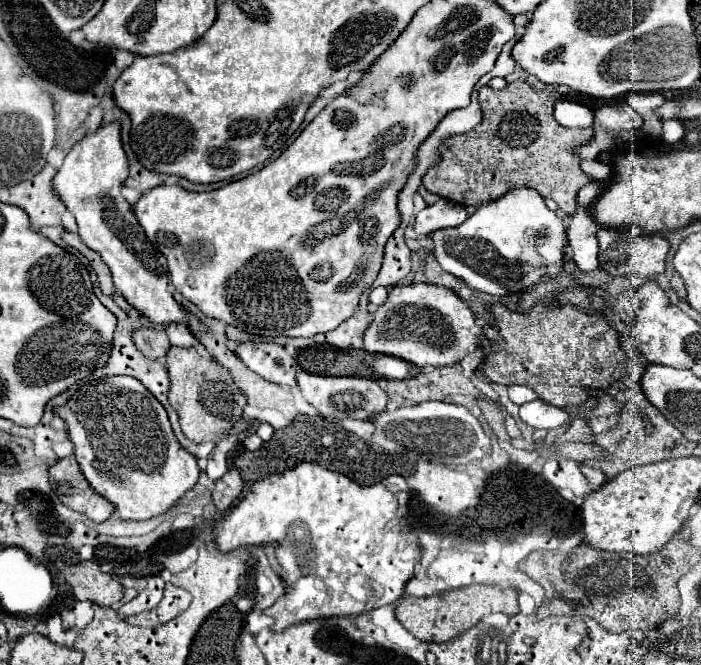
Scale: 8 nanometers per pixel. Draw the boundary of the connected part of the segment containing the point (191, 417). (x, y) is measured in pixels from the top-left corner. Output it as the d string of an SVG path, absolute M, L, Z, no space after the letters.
M171 347L167 353L167 371L169 371L169 403L179 415L181 429L187 439L195 443L203 441L219 441L223 435L231 431L231 425L243 417L243 407L247 405L247 397L235 385L233 377L219 363L209 361L197 349L189 347Z

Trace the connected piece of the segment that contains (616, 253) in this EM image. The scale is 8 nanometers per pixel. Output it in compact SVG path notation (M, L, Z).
M599 229L599 263L611 275L641 275L657 277L665 271L665 257L669 253L669 241L661 235L643 235L633 229Z

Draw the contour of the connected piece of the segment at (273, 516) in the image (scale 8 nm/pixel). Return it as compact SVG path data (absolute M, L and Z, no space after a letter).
M301 463L283 475L271 475L255 481L251 491L231 507L215 523L215 541L219 551L227 553L245 543L275 543L277 559L285 569L287 591L273 607L263 613L273 617L271 631L283 631L289 625L309 619L333 615L361 615L373 607L391 605L401 599L405 583L413 577L419 563L421 549L417 537L393 535L385 529L387 519L397 511L397 497L381 483L361 487L343 473L319 467L315 463Z

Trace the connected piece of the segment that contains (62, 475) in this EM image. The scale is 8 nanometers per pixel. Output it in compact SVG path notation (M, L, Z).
M73 455L49 467L49 483L65 507L87 515L95 523L107 521L115 511L107 499L93 493Z

